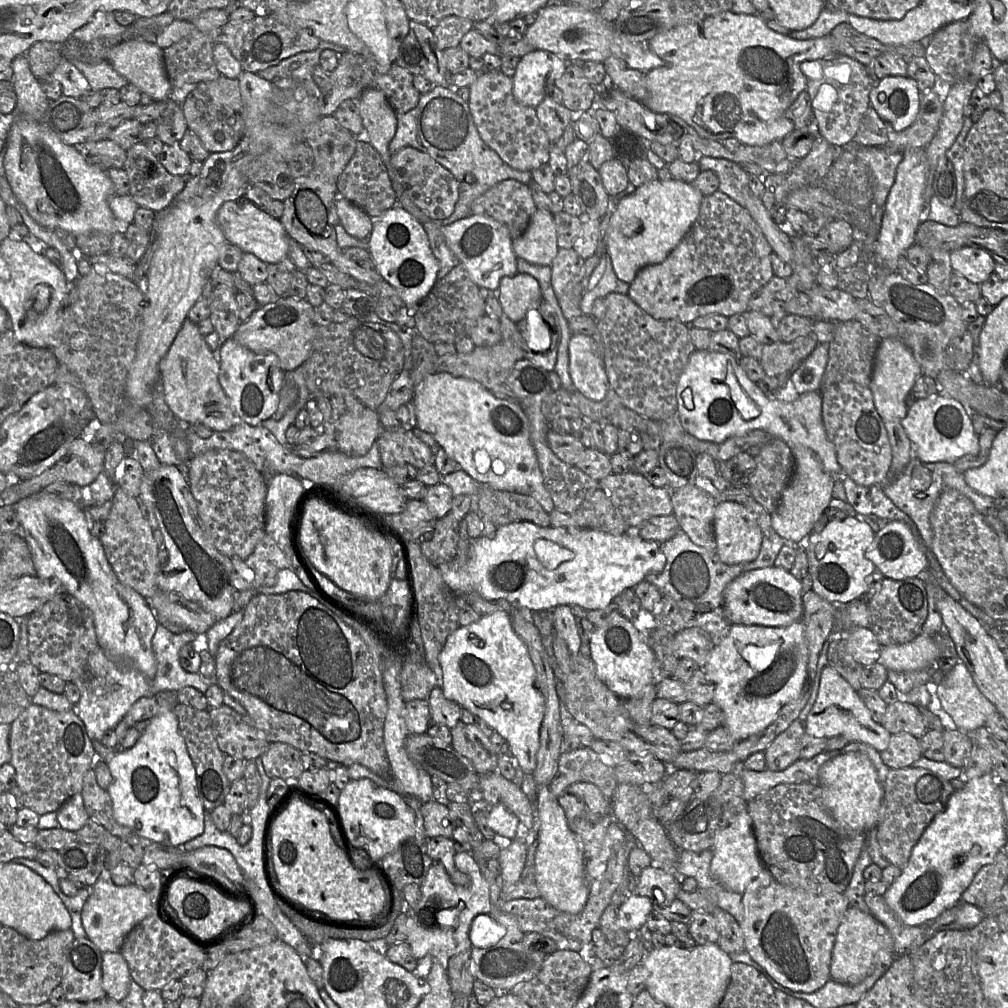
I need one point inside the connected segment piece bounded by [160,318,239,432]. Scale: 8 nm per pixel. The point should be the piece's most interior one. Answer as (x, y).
(189, 373)

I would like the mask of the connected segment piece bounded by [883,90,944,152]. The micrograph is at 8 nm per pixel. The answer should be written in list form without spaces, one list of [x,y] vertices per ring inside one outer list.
[[[933,90],[920,93],[920,108],[913,125],[902,132],[888,127],[888,143],[883,148],[903,152],[909,148],[926,148],[939,130],[944,103]]]

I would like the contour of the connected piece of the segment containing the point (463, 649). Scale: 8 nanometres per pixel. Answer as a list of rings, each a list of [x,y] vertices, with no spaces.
[[[497,610],[478,621],[459,627],[447,639],[439,656],[444,696],[484,719],[508,743],[510,755],[524,774],[533,773],[537,763],[540,728],[545,702],[536,687],[535,668],[523,640],[515,632],[510,614]]]

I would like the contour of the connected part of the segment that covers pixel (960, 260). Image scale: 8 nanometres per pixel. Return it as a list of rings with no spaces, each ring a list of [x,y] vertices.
[[[965,245],[950,252],[952,269],[978,285],[995,273],[995,260],[991,253],[977,245]]]

